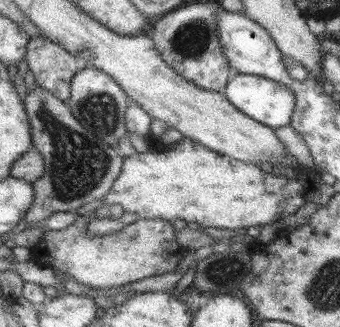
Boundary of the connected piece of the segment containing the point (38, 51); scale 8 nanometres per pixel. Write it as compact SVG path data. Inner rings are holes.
M43 36L31 41L27 61L39 86L62 100L71 100L76 75L84 66L80 58Z

